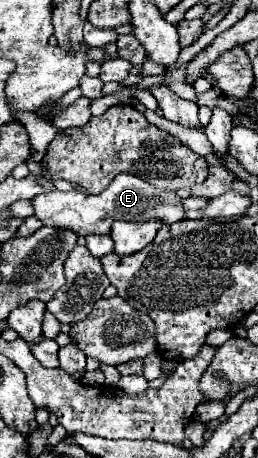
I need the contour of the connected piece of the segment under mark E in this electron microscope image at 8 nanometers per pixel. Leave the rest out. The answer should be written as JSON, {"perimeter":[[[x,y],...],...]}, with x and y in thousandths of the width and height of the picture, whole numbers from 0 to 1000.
{"perimeter":[[[457,380],[450,393],[395,419],[395,424],[318,424],[302,415],[271,419],[171,419],[124,432],[132,472],[171,485],[171,493],[217,498],[271,498],[310,515],[341,511],[419,511],[434,480],[574,480],[620,476],[636,489],[667,489],[713,476],[713,454],[698,450],[698,432],[674,419],[628,419],[574,402],[566,393],[512,384],[512,380]]]}

